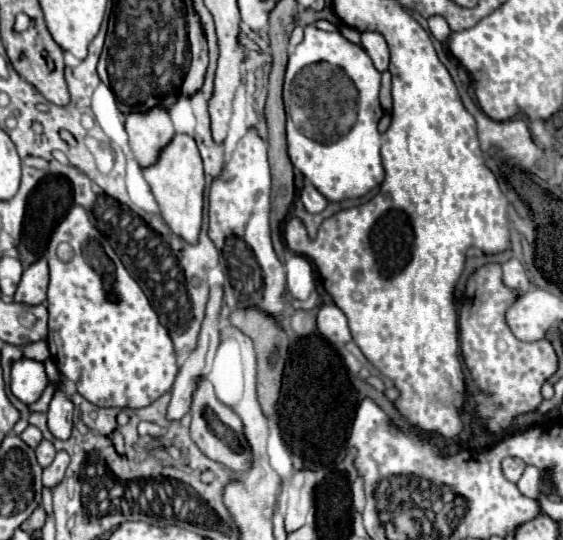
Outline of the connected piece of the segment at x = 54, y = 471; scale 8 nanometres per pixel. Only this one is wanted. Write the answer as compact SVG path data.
M58 452L56 458L54 458L54 462L48 468L44 468L42 482L44 482L46 488L54 488L54 486L58 486L62 482L64 472L68 468L68 462L70 462L70 456L66 452Z

